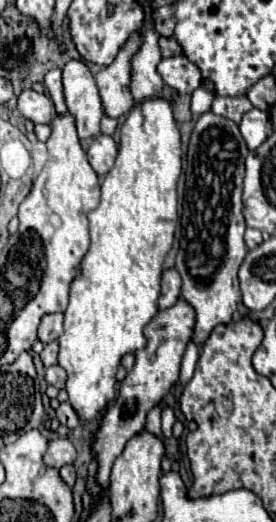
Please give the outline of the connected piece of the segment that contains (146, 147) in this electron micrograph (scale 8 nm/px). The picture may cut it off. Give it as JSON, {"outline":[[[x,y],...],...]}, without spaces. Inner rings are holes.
{"outline":[[[147,99],[131,109],[121,127],[121,145],[113,169],[103,177],[101,203],[89,217],[91,247],[81,261],[81,277],[71,283],[69,305],[65,309],[65,331],[59,337],[59,365],[67,371],[69,405],[81,421],[93,421],[115,399],[115,373],[125,353],[143,349],[145,325],[155,317],[163,259],[173,245],[177,221],[177,179],[181,175],[181,135],[173,119],[171,103]]]}

